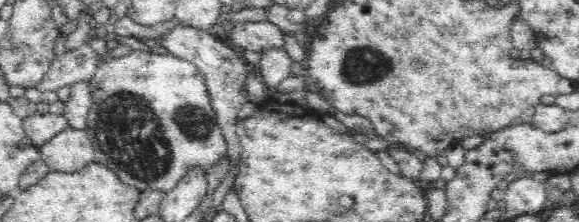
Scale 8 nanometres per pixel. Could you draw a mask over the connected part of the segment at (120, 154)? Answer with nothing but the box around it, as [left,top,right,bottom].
[87,50,228,189]

